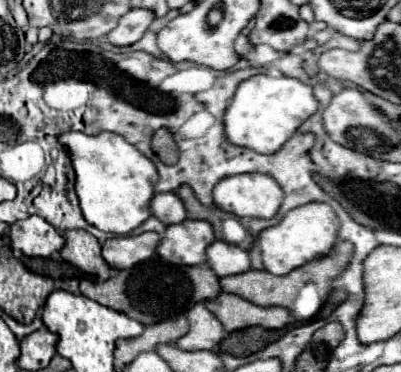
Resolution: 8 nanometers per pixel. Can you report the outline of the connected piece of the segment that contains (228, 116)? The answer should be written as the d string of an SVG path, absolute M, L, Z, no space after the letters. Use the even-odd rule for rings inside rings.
M266 73L242 81L224 113L226 139L232 145L258 153L276 153L292 133L318 109L312 87L292 77L270 77Z

